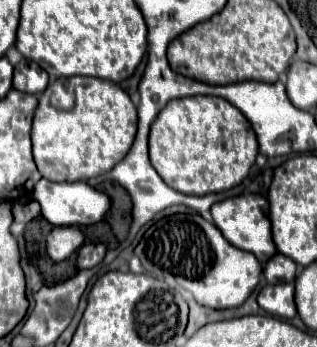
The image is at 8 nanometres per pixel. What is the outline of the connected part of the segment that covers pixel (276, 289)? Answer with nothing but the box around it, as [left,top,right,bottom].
[258,284,296,318]

